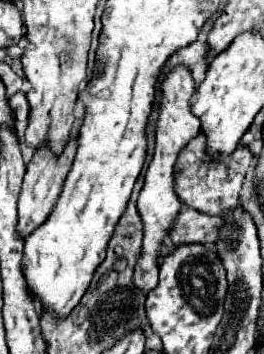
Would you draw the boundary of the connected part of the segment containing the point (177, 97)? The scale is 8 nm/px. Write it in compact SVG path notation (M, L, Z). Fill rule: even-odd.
M178 66L174 68L166 80L162 82L162 102L160 102L160 116L156 126L156 150L154 158L146 170L144 188L138 196L138 212L144 224L144 242L142 242L142 254L136 262L132 282L138 286L144 294L152 292L152 288L158 286L158 254L162 242L168 238L170 228L182 208L182 200L178 200L178 194L174 192L174 160L178 158L178 152L200 134L200 120L192 114L190 100L194 96L194 80L188 72L188 68Z

